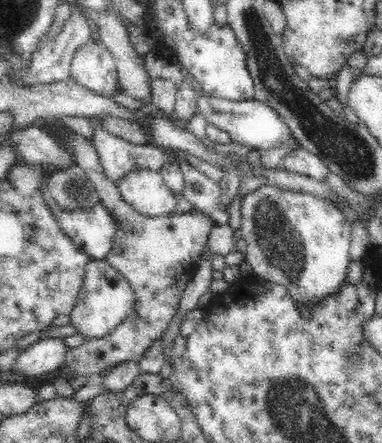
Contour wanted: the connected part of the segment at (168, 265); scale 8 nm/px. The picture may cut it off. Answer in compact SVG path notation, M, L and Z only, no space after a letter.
M65 126L53 131L52 137L58 139L60 145L73 155L75 163L88 174L88 179L100 194L100 203L118 222L112 249L104 260L128 280L136 296L136 303L128 317L116 329L104 337L90 338L82 345L68 349L59 373L64 374L65 379L81 382L90 375L100 374L107 367L114 369L118 364L130 360L139 362L145 351L163 335L178 312L184 289L216 223L194 207L189 213L163 217L147 217L137 213L122 199L118 186L106 177L92 140Z

